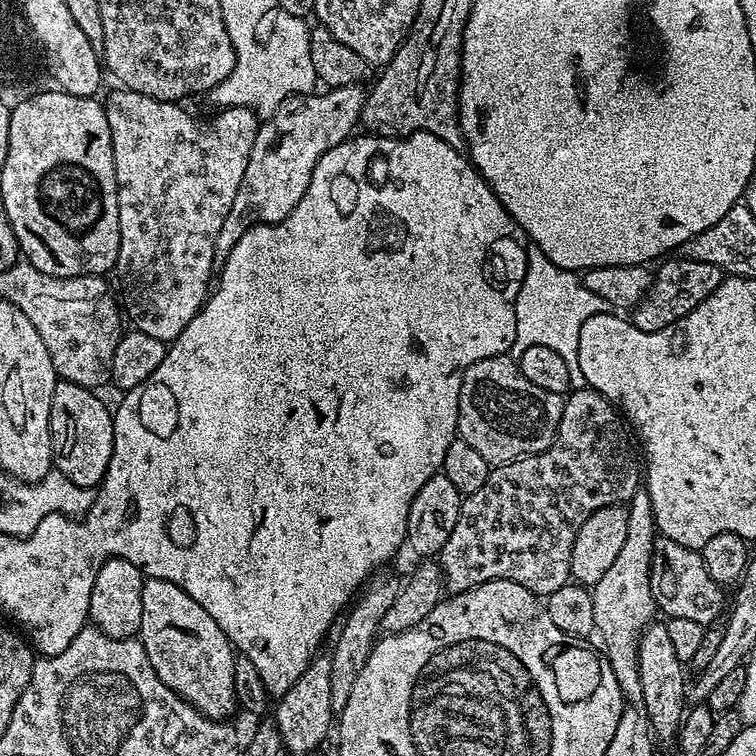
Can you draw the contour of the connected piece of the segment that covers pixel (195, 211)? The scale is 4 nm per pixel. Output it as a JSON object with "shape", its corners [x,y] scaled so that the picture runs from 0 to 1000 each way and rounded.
{"shape":[[[155,115],[143,128],[136,128],[140,161],[146,167],[148,184],[148,202],[151,204],[151,230],[156,246],[156,304],[159,306],[159,324],[153,343],[152,364],[159,364],[160,378],[157,390],[161,393],[161,407],[175,422],[173,433],[188,442],[198,442],[198,447],[209,447],[218,458],[226,456],[229,450],[251,431],[251,421],[262,415],[271,397],[275,396],[278,382],[283,376],[283,356],[287,353],[286,321],[288,310],[294,306],[294,294],[299,294],[299,283],[304,283],[304,272],[310,272],[310,261],[315,258],[315,246],[320,246],[320,230],[325,230],[325,214],[331,209],[331,198],[336,198],[336,183],[343,172],[347,159],[329,143],[310,140],[308,143],[291,143],[287,153],[276,164],[258,159],[237,136],[210,134],[192,124],[175,122],[167,115]]]}

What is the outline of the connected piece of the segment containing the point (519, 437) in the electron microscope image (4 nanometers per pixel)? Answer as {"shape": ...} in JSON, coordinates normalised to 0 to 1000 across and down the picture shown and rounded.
{"shape":[[[676,470],[638,474],[614,492],[611,516],[606,521],[607,581],[622,585],[647,616],[668,614],[692,603],[721,598],[733,585],[746,546],[746,529],[717,511],[706,511],[690,495],[687,480]]]}

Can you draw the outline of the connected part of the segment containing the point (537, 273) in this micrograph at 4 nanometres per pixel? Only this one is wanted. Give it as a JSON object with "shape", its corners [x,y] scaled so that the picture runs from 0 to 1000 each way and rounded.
{"shape":[[[700,327],[698,356],[683,396],[683,440],[676,470],[687,474],[696,458],[724,458],[749,478],[757,513],[771,513],[770,484],[765,484],[765,442],[775,421],[803,411],[806,405],[802,394],[791,394],[791,389],[775,384],[771,369],[763,361],[733,352],[733,347],[728,347],[717,331]]]}

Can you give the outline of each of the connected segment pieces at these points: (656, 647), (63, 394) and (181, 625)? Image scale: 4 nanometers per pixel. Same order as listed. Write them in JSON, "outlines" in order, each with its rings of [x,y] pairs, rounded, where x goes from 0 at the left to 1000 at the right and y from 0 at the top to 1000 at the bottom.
{"outlines":[[[[864,823],[853,831],[844,849],[844,897],[849,897],[849,929],[854,934],[857,962],[866,978],[884,984],[899,971],[899,958],[905,954],[907,933],[905,929],[906,880],[892,865],[886,849],[882,824]]],[[[75,501],[71,521],[66,532],[66,574],[69,575],[69,612],[73,623],[81,624],[98,643],[126,647],[135,638],[146,616],[146,601],[151,595],[151,549],[147,538],[142,540],[127,525],[120,513],[110,513],[91,503]]],[[[192,766],[188,775],[188,828],[183,837],[185,852],[193,860],[193,870],[198,870],[198,881],[204,881],[204,892],[225,913],[230,913],[241,925],[254,933],[261,942],[275,947],[279,952],[292,955],[303,951],[307,940],[313,940],[310,918],[310,858],[307,851],[294,839],[294,828],[246,786],[230,770]]]]}

